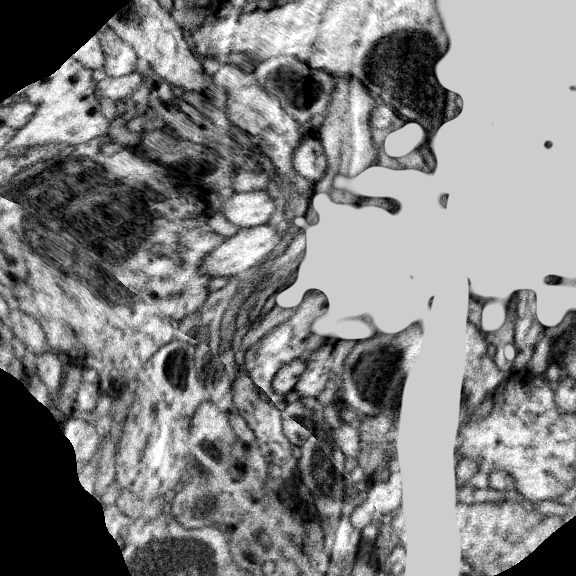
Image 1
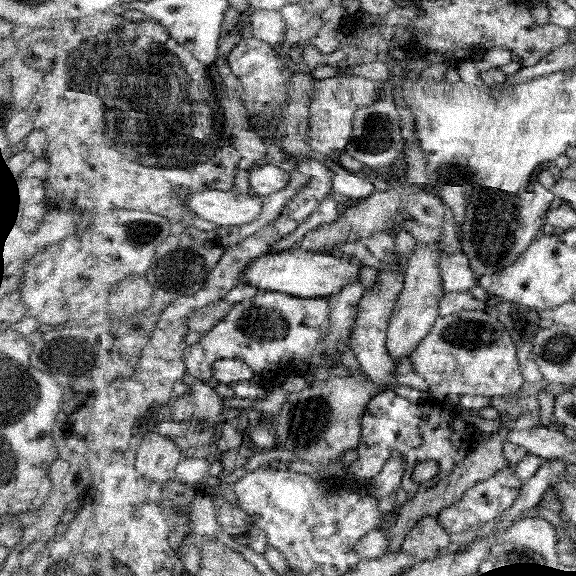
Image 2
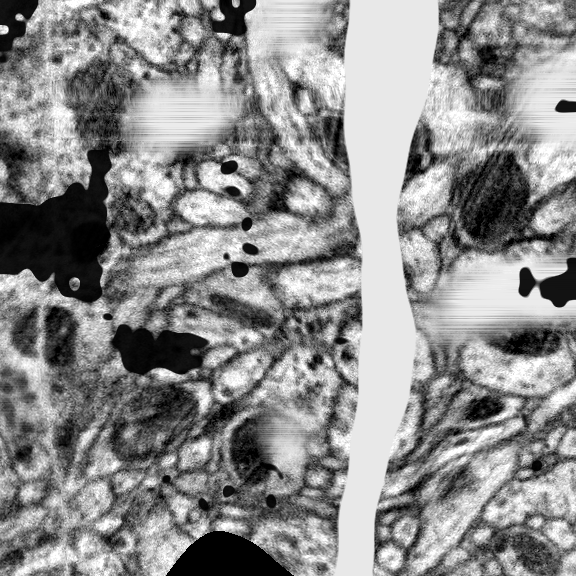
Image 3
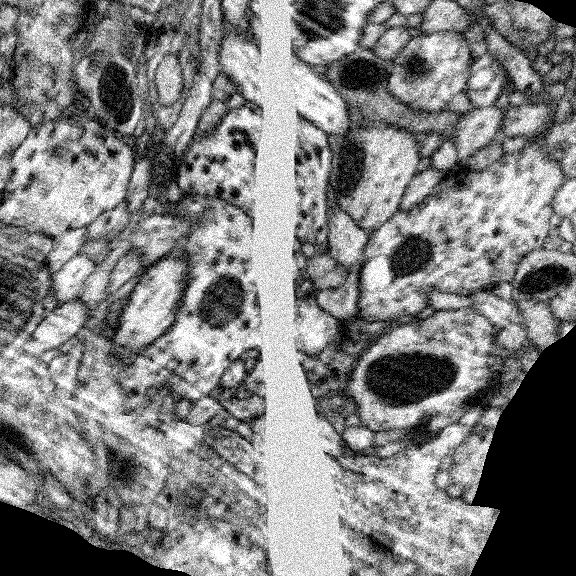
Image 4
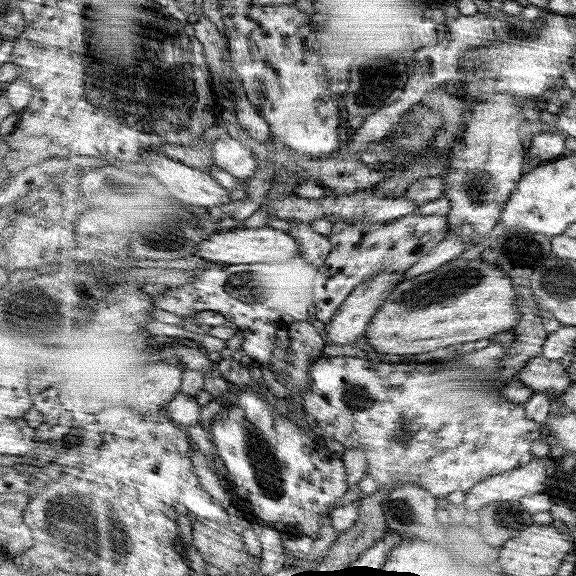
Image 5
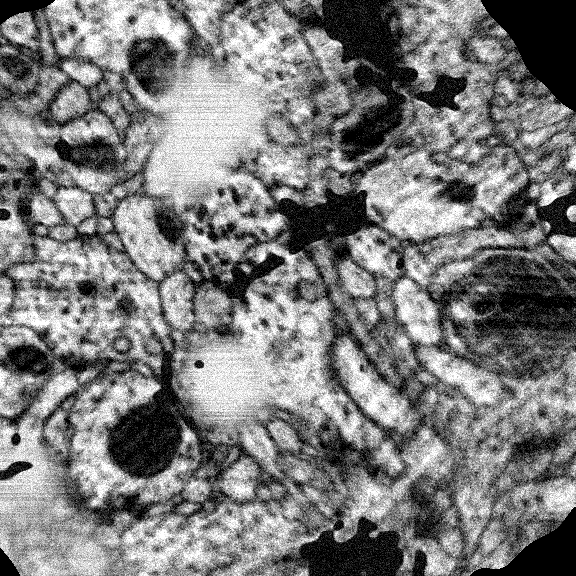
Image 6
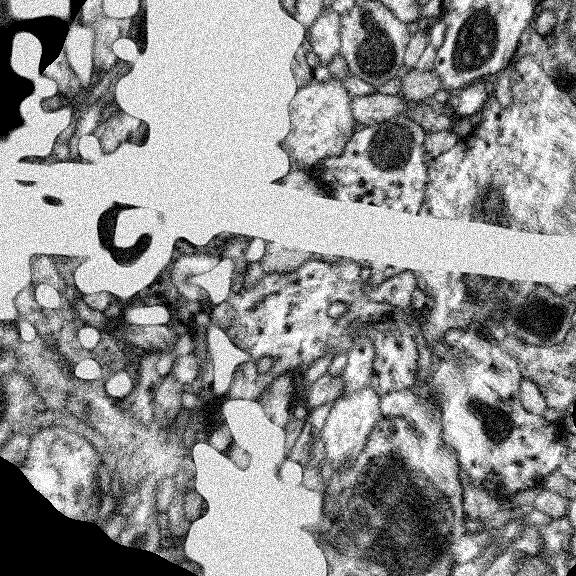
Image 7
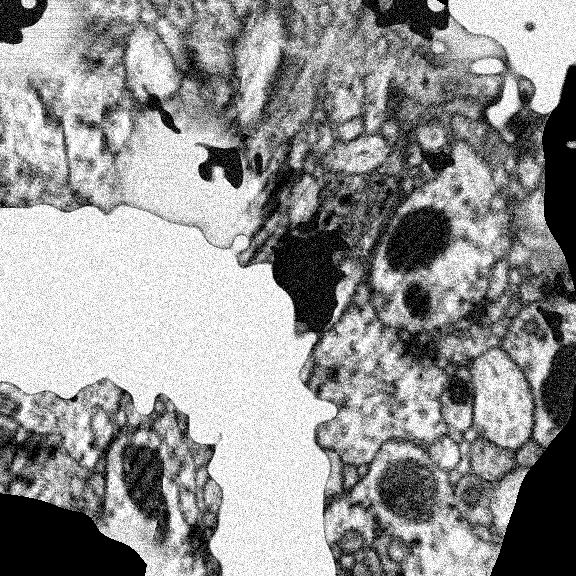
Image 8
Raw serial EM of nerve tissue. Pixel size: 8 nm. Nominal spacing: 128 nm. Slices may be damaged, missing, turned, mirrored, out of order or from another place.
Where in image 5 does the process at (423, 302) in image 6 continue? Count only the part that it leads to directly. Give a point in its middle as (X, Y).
(240, 162)

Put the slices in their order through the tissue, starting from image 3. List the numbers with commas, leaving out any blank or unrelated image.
3, 1, 2, 5, 4, 6, 7, 8

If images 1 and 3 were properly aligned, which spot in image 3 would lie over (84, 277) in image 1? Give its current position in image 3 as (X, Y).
(70, 117)

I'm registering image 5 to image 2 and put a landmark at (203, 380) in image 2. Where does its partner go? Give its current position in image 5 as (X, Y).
(191, 325)

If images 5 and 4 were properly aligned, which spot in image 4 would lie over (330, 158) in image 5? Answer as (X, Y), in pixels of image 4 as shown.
(147, 169)

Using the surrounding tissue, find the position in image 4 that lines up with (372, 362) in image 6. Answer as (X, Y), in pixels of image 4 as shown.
(119, 321)

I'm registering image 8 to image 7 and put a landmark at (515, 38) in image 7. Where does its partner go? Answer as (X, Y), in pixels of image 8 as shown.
(111, 478)

